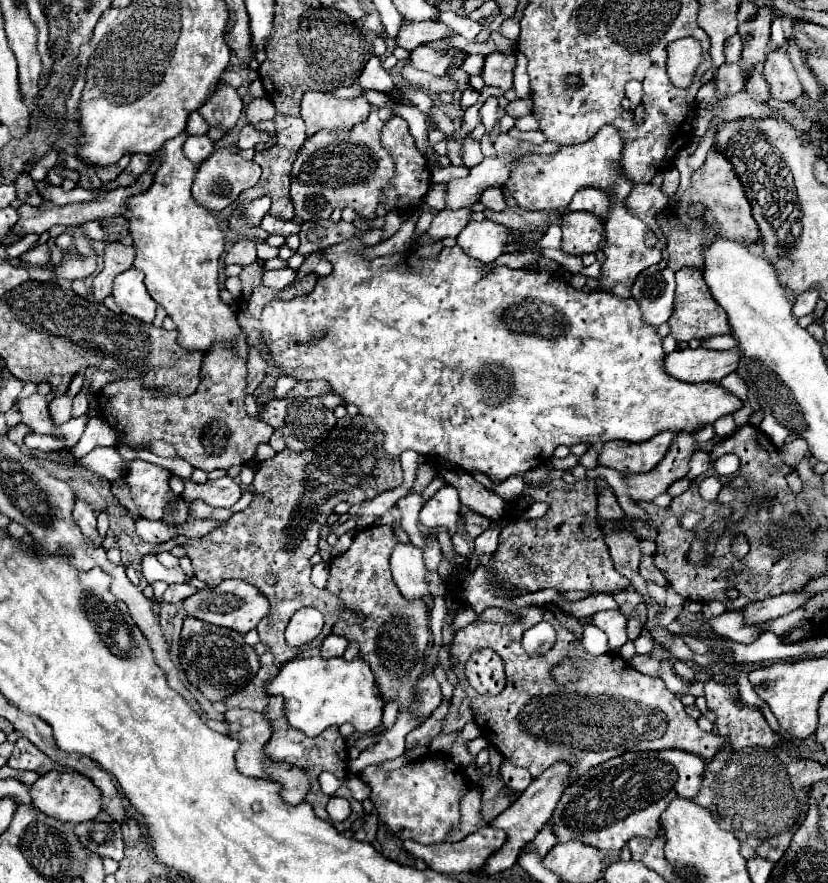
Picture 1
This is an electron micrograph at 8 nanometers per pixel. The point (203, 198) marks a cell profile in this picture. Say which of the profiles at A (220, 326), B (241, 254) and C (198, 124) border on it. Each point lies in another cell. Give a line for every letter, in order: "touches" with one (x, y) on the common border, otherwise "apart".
A: touches (194, 197)
B: apart
C: apart

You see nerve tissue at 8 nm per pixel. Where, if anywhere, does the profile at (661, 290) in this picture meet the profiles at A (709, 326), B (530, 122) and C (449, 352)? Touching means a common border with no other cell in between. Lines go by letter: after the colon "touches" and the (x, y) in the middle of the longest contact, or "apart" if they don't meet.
A: touches (673, 297)
B: apart
C: touches (641, 313)

